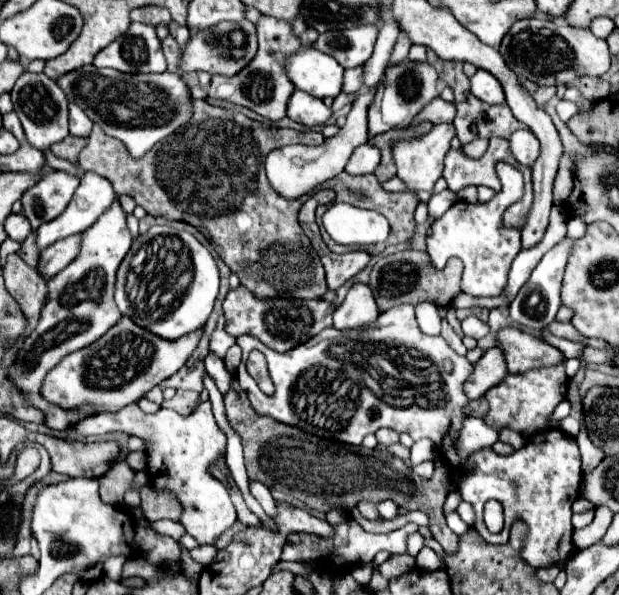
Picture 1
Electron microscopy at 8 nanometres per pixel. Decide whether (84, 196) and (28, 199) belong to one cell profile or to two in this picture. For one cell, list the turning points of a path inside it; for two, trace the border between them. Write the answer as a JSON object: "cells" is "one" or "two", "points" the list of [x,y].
{"cells":"two","points":[[40,226],[43,226],[43,223],[54,222],[70,206],[71,199],[74,198],[75,191],[80,185],[80,175]]}

